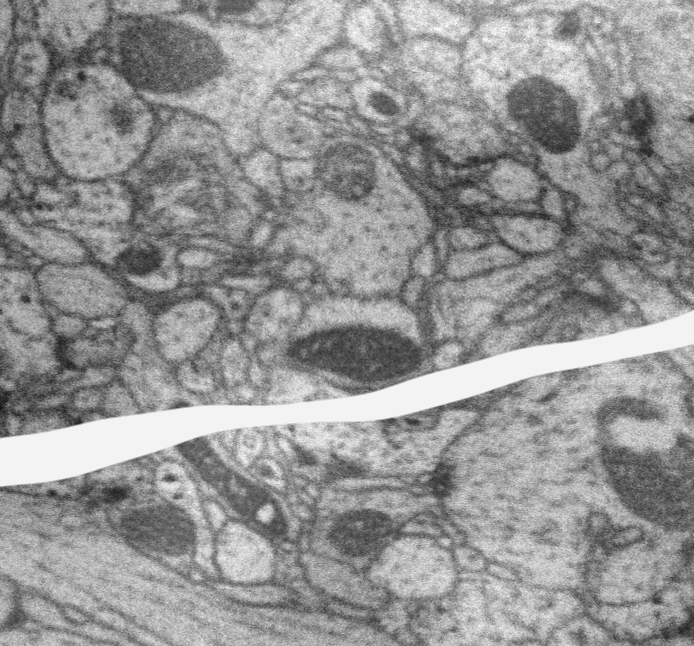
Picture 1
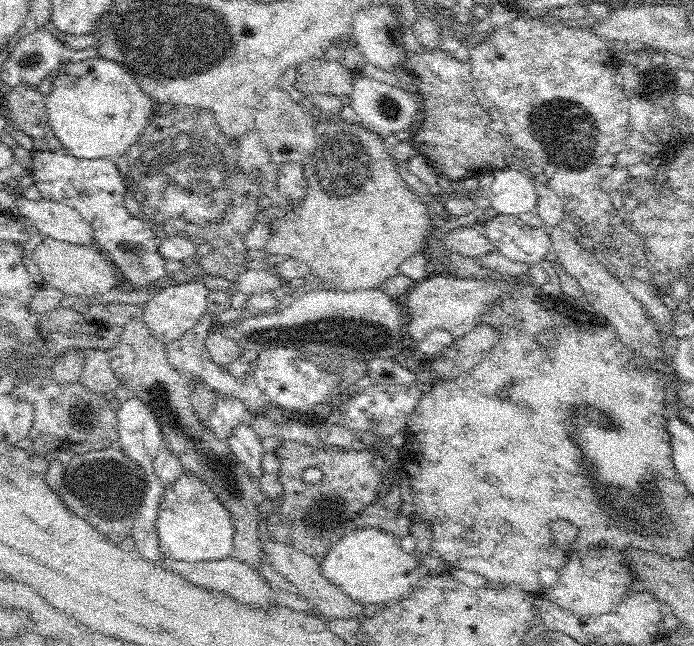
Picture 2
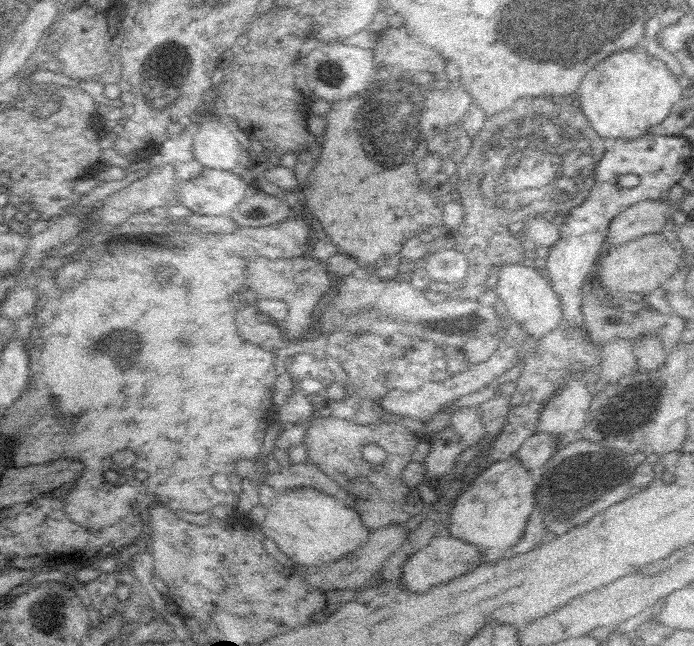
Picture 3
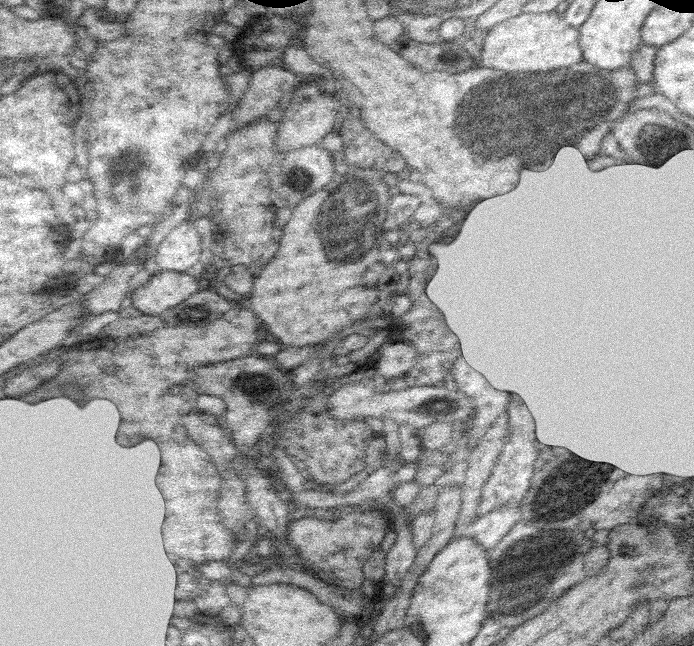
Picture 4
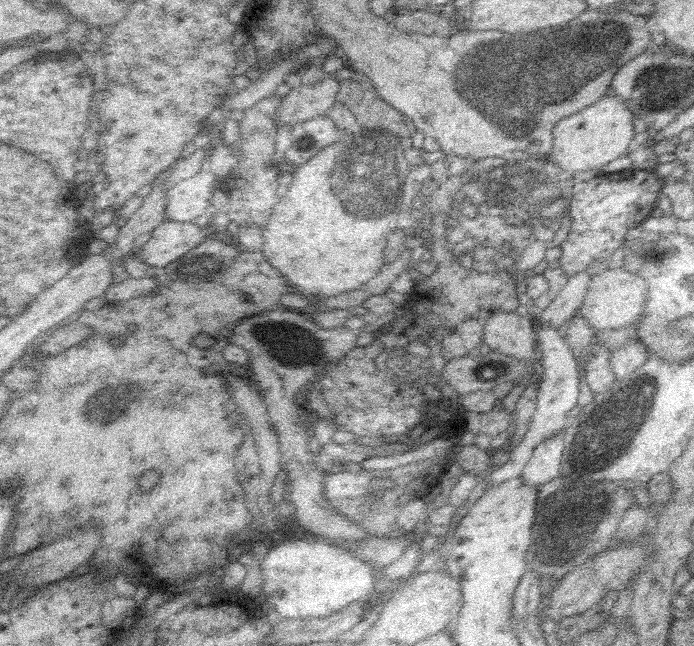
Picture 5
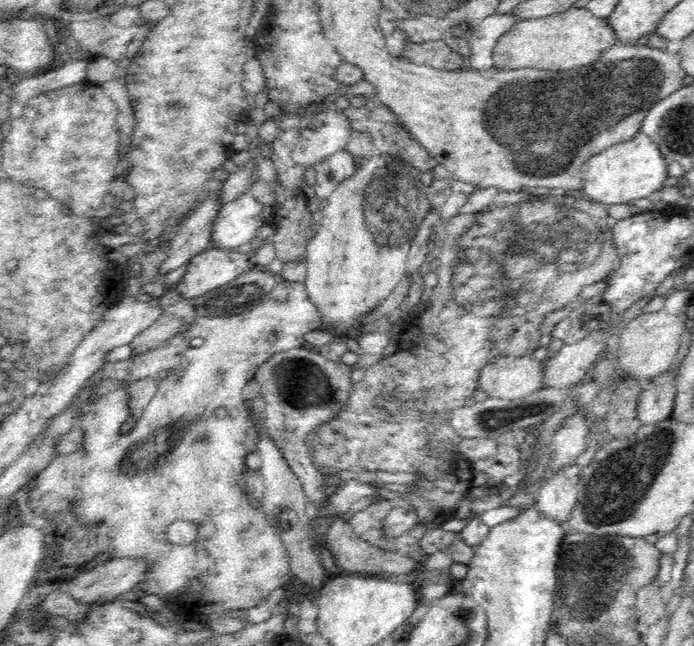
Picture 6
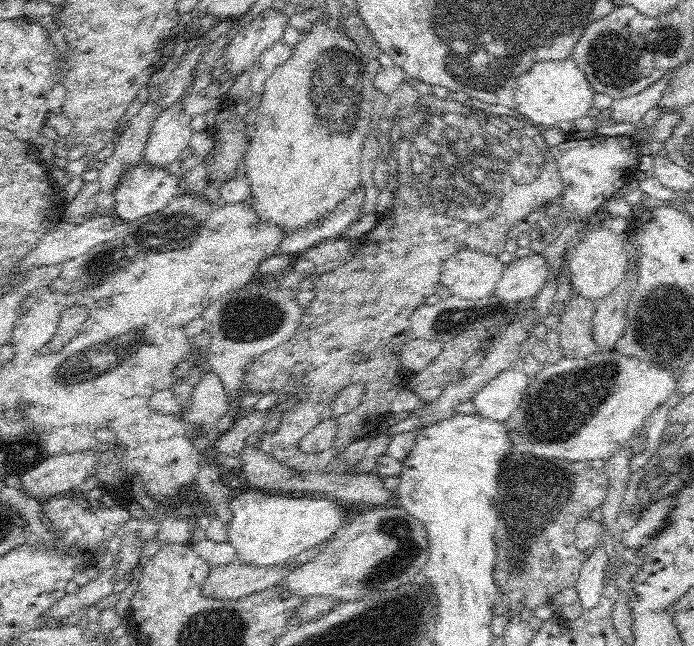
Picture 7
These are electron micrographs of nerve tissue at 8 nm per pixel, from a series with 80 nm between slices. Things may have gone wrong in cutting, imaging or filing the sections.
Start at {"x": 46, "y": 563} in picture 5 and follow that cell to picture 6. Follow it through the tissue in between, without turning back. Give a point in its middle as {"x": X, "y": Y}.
{"x": 117, "y": 577}

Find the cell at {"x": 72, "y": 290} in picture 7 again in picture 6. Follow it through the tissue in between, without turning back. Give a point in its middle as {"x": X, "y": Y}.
{"x": 165, "y": 327}

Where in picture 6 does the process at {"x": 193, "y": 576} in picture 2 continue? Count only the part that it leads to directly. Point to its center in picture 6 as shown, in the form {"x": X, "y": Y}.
{"x": 449, "y": 636}

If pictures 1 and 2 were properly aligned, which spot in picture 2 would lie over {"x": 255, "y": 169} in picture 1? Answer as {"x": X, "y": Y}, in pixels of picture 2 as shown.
{"x": 248, "y": 162}

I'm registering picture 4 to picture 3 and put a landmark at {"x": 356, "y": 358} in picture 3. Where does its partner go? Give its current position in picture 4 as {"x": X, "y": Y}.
{"x": 315, "y": 452}

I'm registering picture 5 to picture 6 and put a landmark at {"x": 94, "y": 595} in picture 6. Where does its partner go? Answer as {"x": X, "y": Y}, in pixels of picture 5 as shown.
{"x": 72, "y": 560}

